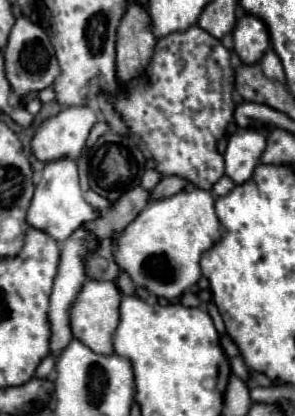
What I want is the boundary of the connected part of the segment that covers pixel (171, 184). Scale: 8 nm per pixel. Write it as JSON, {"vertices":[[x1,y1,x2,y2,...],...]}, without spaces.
{"vertices":[[163,177,163,179,151,189,151,201,171,197,171,195,183,191,185,187,187,187,187,181,181,179,181,177]]}

